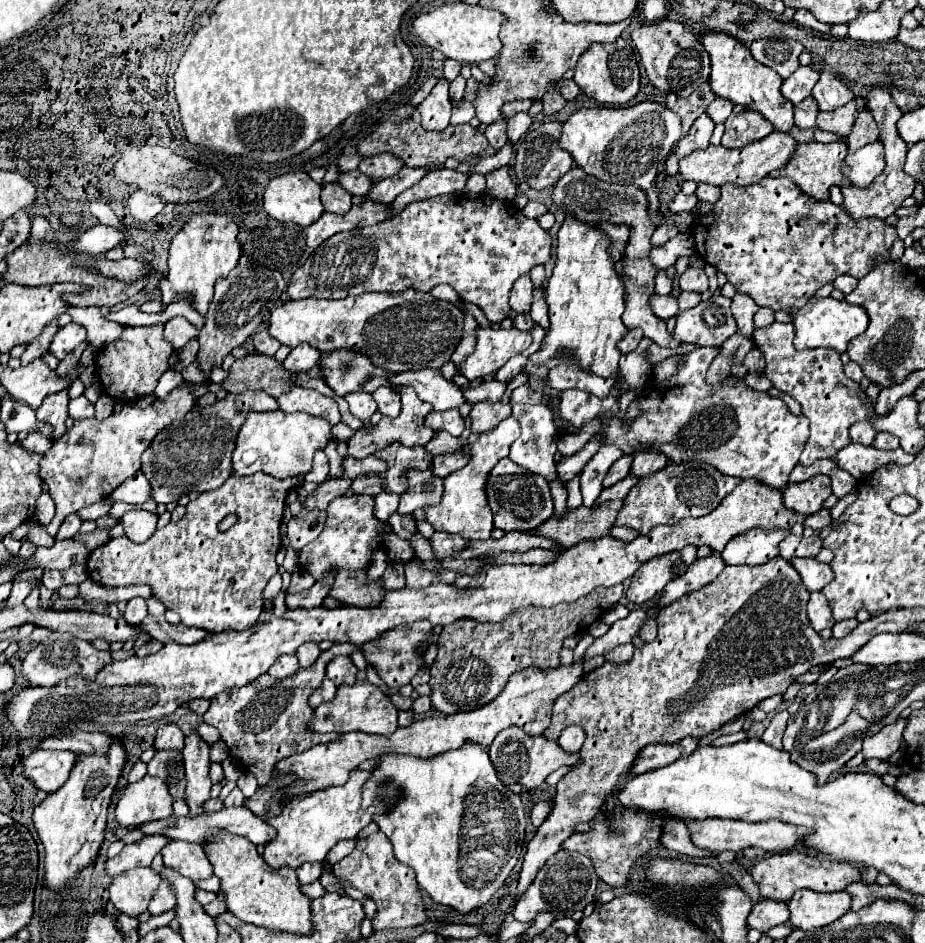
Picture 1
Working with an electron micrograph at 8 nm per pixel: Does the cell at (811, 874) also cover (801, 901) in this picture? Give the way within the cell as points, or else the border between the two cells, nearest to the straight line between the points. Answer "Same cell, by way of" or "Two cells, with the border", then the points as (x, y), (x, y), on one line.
Two cells, with the border (787, 903), (801, 889), (810, 889), (821, 893), (845, 891)

